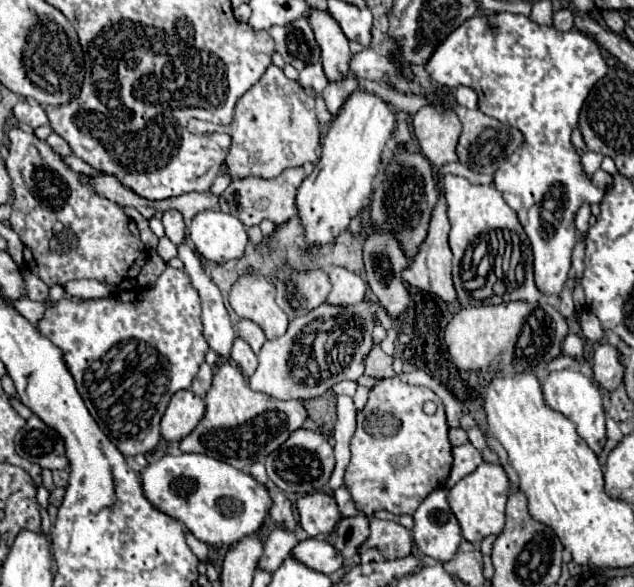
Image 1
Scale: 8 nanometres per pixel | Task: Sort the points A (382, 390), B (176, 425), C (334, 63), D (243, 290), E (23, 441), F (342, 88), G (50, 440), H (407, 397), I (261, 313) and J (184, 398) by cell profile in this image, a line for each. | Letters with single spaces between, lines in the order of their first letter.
A H
B J
C
D I
E G
F

